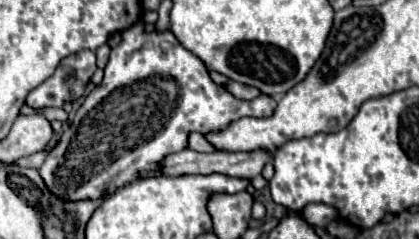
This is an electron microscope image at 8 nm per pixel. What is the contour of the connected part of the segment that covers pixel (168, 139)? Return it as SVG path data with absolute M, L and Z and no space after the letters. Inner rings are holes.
M138 21L124 29L120 45L116 45L110 53L110 61L104 67L102 83L90 91L76 111L72 127L64 131L58 145L48 153L44 165L40 167L40 175L52 195L66 201L82 201L82 199L104 199L118 189L146 177L160 177L162 175L162 159L166 155L178 153L188 147L190 133L198 131L208 135L210 131L222 131L232 121L242 117L266 117L274 113L274 97L260 95L258 99L244 101L222 85L216 85L210 79L206 65L190 53L174 33L168 31L144 31L144 21Z

